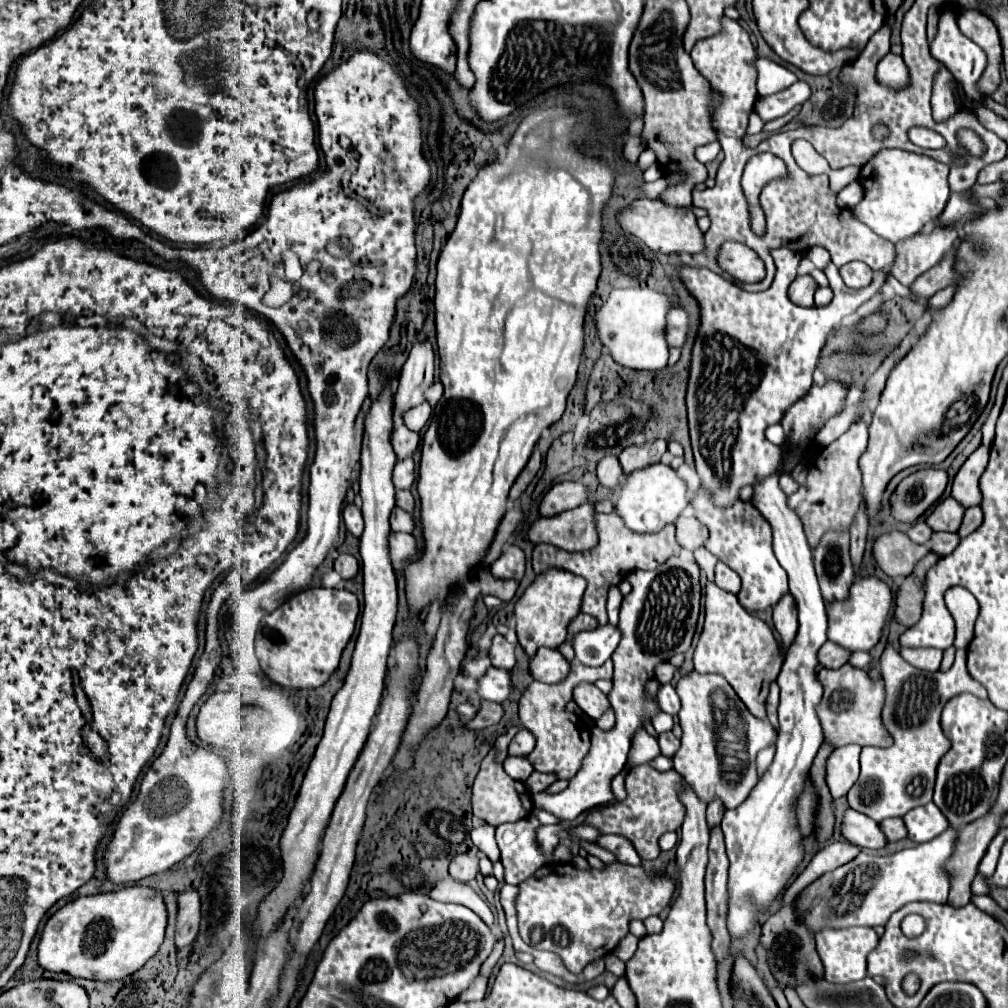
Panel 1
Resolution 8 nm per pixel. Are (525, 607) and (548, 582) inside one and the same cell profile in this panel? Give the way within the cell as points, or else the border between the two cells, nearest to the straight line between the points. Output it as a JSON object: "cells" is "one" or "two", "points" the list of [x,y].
{"cells":"one","points":[[534,596]]}

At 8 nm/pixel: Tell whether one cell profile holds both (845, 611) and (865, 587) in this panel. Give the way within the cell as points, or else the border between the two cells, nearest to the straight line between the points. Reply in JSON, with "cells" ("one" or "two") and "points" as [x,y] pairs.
{"cells":"one","points":[[858,614]]}

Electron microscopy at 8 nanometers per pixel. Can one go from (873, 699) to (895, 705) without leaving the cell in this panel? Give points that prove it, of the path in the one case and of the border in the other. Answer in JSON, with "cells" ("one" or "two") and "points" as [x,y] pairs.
{"cells":"two","points":[[862,747],[875,746],[887,748],[893,744],[892,735],[887,731],[884,719],[882,718],[882,710],[885,704],[885,682],[882,677]]}

